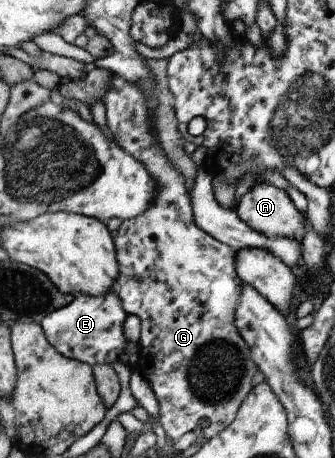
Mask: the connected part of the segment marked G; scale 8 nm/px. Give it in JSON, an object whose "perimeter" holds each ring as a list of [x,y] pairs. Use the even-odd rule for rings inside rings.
{"perimeter":[[[115,74],[113,80],[113,88],[107,96],[105,96],[105,104],[107,108],[107,123],[114,135],[115,140],[119,144],[129,151],[133,156],[138,157],[140,161],[143,161],[147,168],[150,168],[150,172],[154,173],[155,178],[159,181],[159,195],[155,200],[155,204],[145,212],[145,214],[138,216],[134,219],[125,221],[122,229],[116,236],[116,244],[119,250],[119,262],[122,265],[122,275],[119,280],[118,293],[123,302],[127,312],[130,315],[139,315],[139,318],[143,320],[142,337],[141,337],[141,360],[139,360],[134,370],[141,372],[145,375],[145,378],[152,384],[155,394],[161,403],[161,420],[160,424],[164,427],[165,432],[173,438],[175,441],[181,440],[187,432],[201,432],[198,438],[198,442],[210,441],[226,431],[238,419],[239,410],[243,404],[246,403],[252,393],[253,386],[255,386],[255,376],[259,372],[260,366],[253,360],[253,353],[251,345],[247,344],[247,339],[242,335],[241,330],[238,327],[238,310],[239,304],[242,303],[243,288],[245,288],[245,282],[242,276],[239,276],[238,260],[239,251],[233,248],[230,244],[225,244],[220,241],[218,237],[211,236],[210,232],[205,232],[201,226],[199,226],[198,220],[195,220],[194,201],[190,193],[190,188],[187,185],[187,178],[183,176],[183,172],[175,166],[174,161],[167,156],[167,150],[163,148],[162,141],[156,131],[154,125],[154,111],[151,109],[151,100],[147,96],[147,90],[143,88],[141,84],[131,82],[131,80],[124,79],[123,76]]]}

